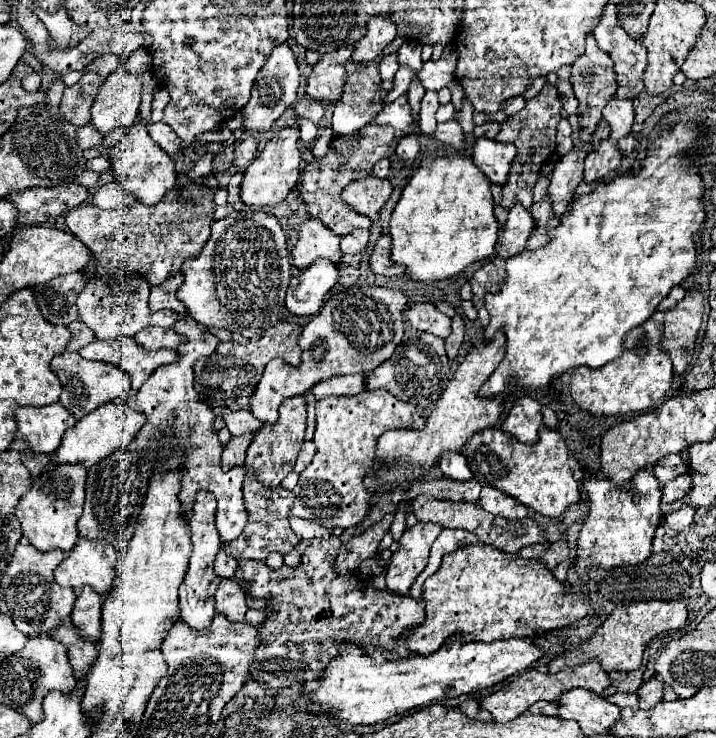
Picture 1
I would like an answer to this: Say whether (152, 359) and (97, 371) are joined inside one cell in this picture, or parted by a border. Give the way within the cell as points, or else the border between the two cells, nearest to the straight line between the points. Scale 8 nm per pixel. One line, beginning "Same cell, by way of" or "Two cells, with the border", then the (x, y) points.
Two cells, with the border (78, 353), (80, 356), (82, 356), (82, 358), (85, 358), (86, 360), (107, 362), (119, 366), (130, 377), (132, 392)

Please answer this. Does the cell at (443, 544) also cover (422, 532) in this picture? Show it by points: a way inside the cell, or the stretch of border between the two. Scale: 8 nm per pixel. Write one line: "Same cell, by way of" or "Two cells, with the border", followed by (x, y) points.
Two cells, with the border (410, 594), (416, 578), (427, 566), (429, 551), (434, 540), (436, 540), (443, 529)

